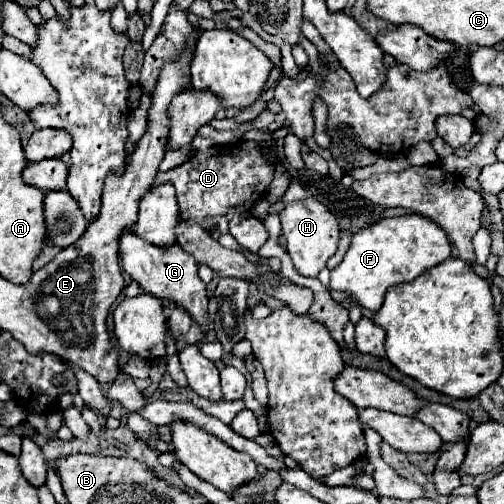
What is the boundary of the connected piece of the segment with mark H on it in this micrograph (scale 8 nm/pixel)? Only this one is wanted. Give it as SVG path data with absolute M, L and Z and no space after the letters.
M315 198L287 202L279 218L283 226L283 236L287 240L287 250L297 272L303 276L317 276L337 250L337 242L339 242L337 218Z

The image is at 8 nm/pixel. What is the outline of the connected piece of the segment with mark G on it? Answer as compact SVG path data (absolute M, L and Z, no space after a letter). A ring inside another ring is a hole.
M123 230L119 238L119 254L123 262L123 270L139 282L139 286L147 292L153 294L155 298L169 298L191 314L195 322L199 322L201 330L207 332L207 292L205 284L197 276L197 264L191 254L187 254L179 244L171 246L155 246L143 240L137 232L133 230Z

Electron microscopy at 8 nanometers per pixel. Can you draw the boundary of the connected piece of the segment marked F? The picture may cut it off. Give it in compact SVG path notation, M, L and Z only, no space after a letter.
M419 214L383 218L381 222L353 234L351 246L343 256L341 264L331 270L329 286L331 290L345 290L353 294L363 308L377 312L389 286L411 282L421 272L441 264L449 256L451 244L445 232L433 220Z

